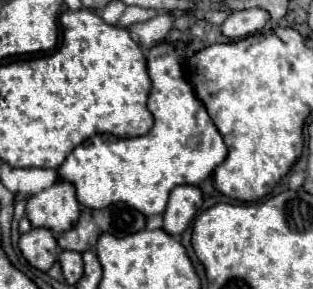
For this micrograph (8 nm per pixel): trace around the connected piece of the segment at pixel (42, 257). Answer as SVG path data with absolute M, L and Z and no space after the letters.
M32 229L30 233L24 233L20 237L18 247L32 267L36 267L40 271L48 271L56 259L58 243L56 243L52 231Z

